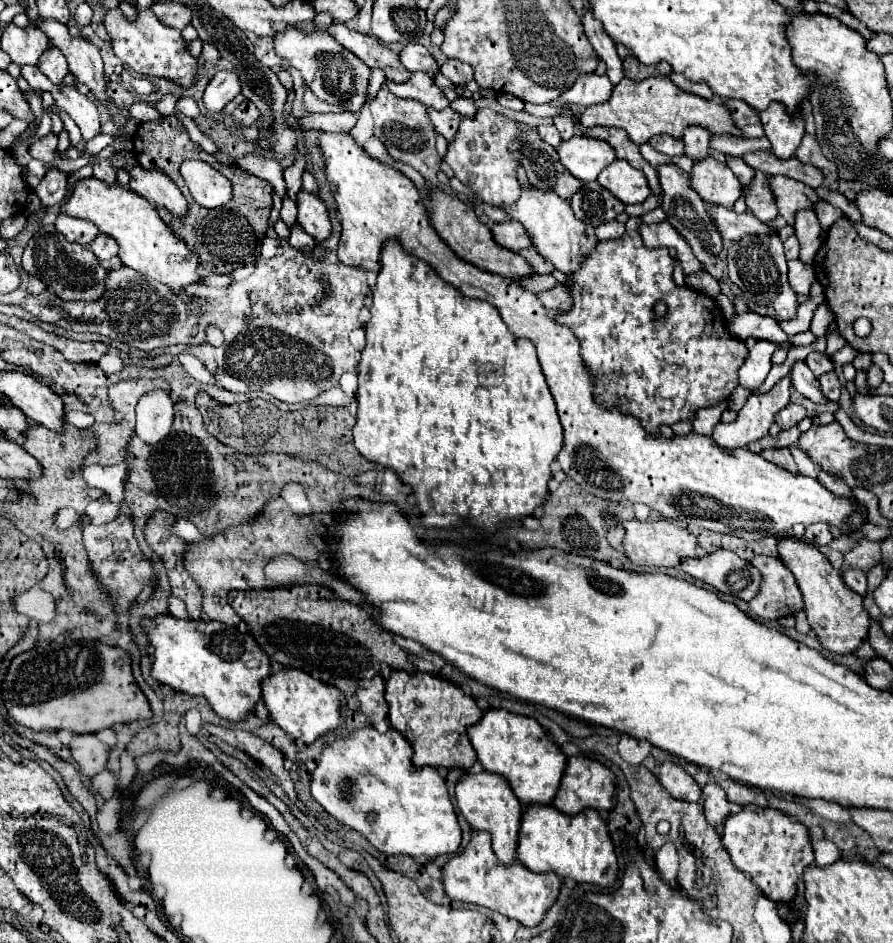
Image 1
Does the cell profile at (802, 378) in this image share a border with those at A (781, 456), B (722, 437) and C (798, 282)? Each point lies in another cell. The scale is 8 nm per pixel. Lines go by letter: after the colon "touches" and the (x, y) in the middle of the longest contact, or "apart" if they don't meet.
A: apart
B: touches (790, 379)
C: apart

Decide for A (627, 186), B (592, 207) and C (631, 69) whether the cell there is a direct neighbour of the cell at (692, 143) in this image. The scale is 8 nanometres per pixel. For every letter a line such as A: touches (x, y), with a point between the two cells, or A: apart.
A: apart
B: apart
C: apart

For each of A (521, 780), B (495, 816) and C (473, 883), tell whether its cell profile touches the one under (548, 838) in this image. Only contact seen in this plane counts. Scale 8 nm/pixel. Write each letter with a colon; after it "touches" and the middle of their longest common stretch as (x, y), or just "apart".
A: touches (538, 804)
B: touches (518, 833)
C: touches (537, 872)

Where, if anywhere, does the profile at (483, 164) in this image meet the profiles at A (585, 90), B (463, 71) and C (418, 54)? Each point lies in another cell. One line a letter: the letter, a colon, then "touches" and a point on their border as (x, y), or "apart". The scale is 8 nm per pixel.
A: apart
B: apart
C: apart

